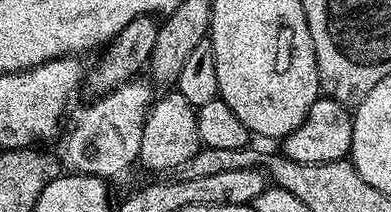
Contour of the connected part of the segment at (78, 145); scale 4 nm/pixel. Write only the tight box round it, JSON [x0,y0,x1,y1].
[62,78,154,179]

